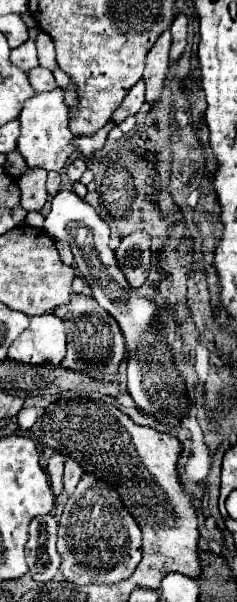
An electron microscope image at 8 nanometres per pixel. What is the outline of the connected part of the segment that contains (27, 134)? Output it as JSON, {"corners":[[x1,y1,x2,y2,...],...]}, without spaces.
{"corners":[[56,87,46,93,36,93,26,101,22,113,20,113,20,137,18,137,18,151,22,153,24,161,28,167,42,167,46,171,62,171,68,163,68,159,74,153,74,147,70,145,72,141,72,131,68,127,68,105,64,101,66,91,62,87]]}

